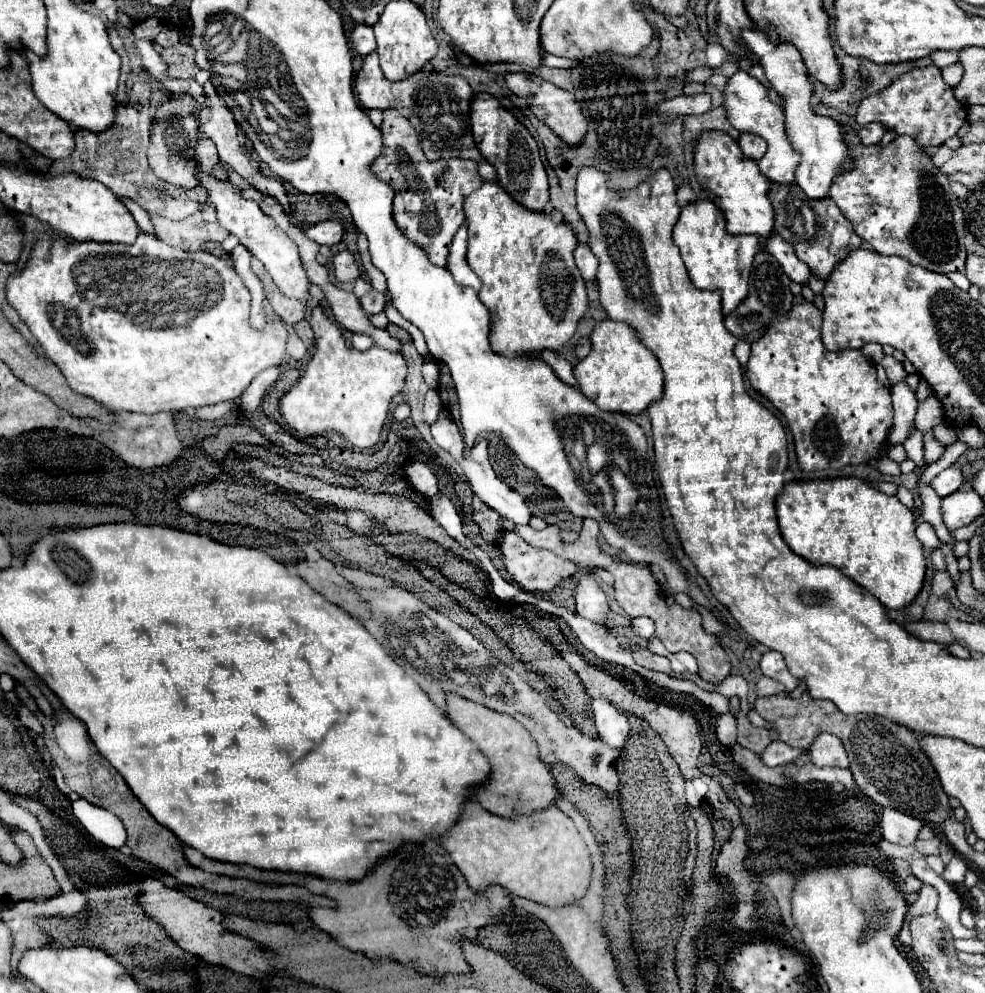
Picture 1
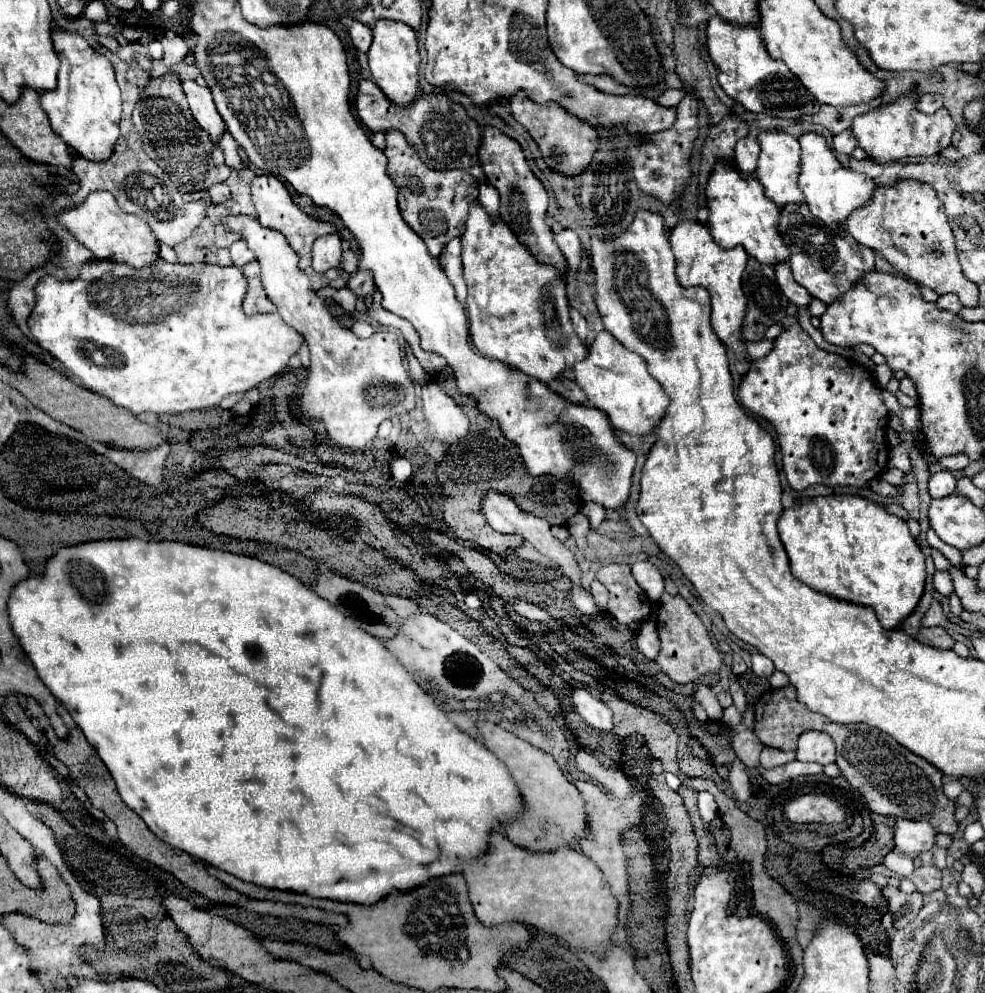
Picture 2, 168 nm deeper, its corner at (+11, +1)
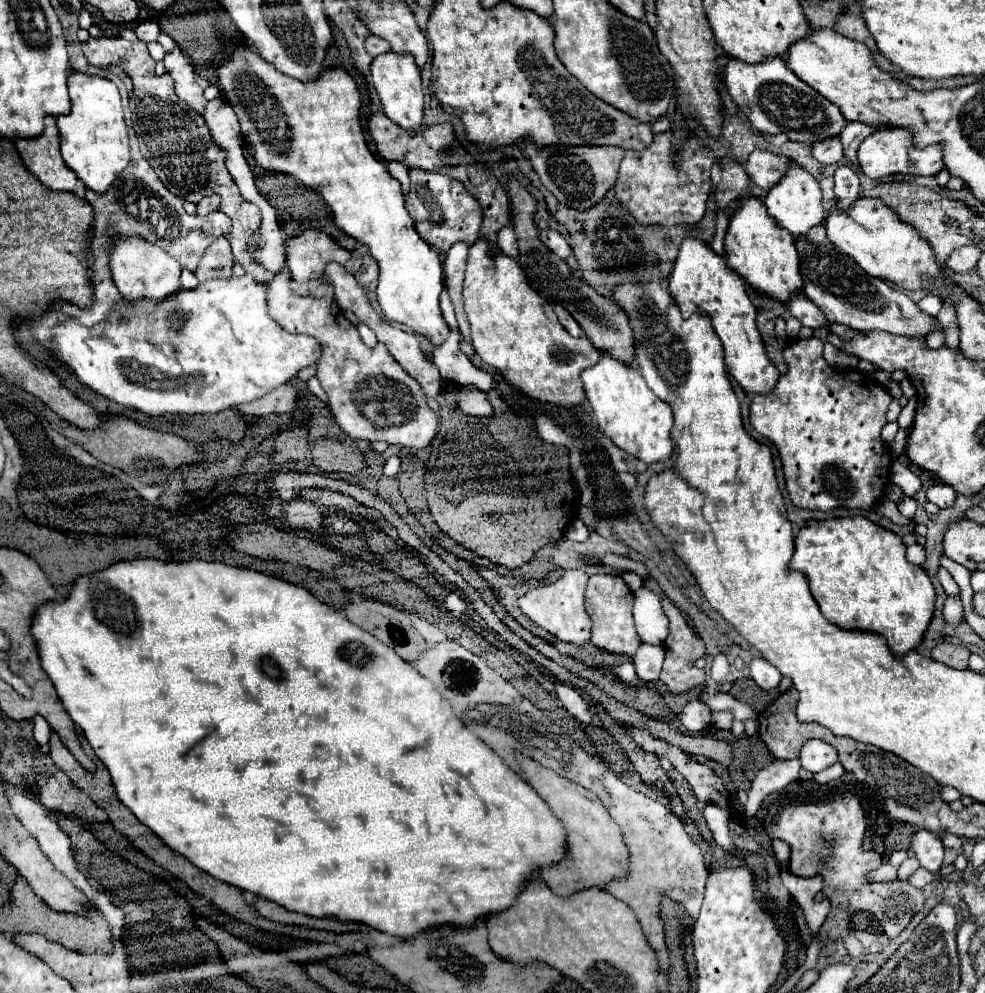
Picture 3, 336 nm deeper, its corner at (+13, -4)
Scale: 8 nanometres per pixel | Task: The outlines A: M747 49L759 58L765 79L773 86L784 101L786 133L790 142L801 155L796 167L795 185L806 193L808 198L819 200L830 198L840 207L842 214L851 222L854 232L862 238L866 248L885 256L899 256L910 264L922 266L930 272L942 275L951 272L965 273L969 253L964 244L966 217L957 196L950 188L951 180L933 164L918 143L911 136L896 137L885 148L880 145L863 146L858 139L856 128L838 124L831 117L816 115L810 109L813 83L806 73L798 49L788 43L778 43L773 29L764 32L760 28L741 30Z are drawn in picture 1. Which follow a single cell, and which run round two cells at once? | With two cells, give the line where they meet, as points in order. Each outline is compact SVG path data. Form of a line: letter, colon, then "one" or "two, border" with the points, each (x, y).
A: two, border (842, 125), (843, 141), (854, 166), (832, 182), (828, 191), (829, 197)

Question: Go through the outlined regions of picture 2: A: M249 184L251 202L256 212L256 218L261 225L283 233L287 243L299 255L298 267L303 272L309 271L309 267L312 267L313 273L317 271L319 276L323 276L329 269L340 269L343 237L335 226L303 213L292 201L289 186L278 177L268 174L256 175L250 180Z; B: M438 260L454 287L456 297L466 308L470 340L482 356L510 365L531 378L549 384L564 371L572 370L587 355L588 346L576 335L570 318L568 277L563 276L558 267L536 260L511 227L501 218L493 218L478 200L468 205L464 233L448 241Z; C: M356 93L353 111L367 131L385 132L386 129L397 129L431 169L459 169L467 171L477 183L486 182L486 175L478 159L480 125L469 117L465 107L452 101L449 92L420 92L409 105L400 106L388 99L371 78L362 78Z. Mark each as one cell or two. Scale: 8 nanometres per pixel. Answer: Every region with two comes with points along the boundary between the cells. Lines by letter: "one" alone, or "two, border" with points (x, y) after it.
A: two, border (338, 233), (322, 234), (312, 242), (312, 266)
B: two, border (460, 237), (461, 266), (464, 283), (467, 288), (464, 303)
C: one

